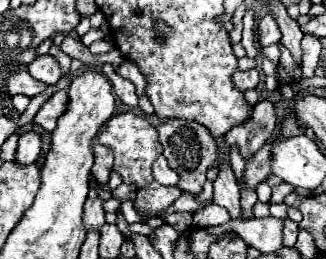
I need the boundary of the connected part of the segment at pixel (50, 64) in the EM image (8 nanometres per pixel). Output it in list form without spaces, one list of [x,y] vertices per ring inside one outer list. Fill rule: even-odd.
[[[50,53],[36,57],[36,59],[28,65],[28,73],[30,73],[34,79],[38,79],[38,81],[42,81],[42,83],[50,83],[50,85],[56,85],[56,83],[60,81],[60,77],[62,77],[60,65],[58,65],[58,61],[56,61]]]

